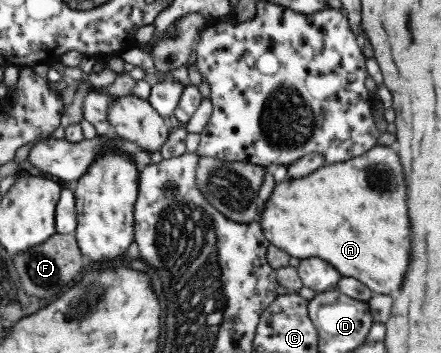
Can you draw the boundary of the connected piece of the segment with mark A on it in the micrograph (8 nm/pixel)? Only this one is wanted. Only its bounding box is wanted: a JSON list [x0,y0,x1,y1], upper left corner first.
[258,145,412,296]

